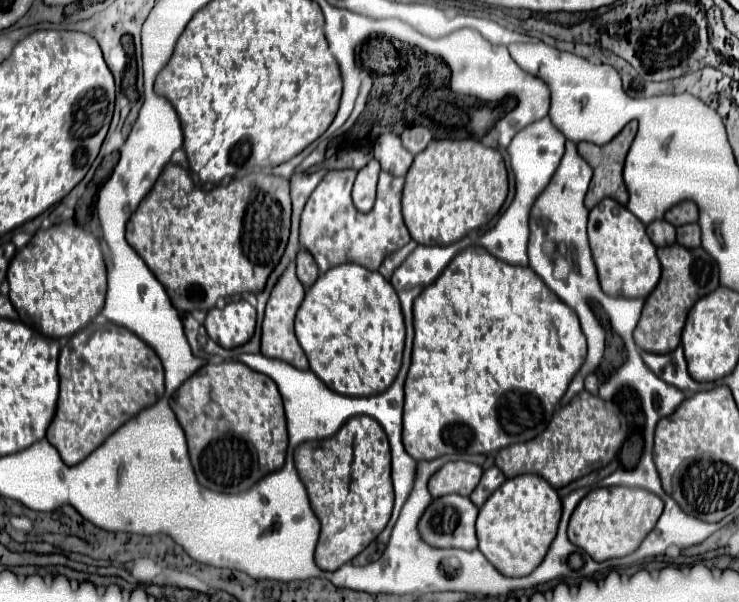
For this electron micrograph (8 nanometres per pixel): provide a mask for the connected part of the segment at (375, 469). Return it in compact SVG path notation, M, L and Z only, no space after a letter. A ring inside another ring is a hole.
M353 416L335 436L301 444L295 450L295 464L321 522L315 562L323 570L337 570L363 552L391 518L393 484L387 434L371 416Z

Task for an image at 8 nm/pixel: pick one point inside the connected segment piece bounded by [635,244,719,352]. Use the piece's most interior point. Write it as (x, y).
(688, 275)

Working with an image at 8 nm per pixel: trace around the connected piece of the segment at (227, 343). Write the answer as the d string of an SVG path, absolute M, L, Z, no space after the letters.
M247 300L229 302L223 310L213 308L207 314L205 328L219 346L237 348L249 342L255 332L255 308Z

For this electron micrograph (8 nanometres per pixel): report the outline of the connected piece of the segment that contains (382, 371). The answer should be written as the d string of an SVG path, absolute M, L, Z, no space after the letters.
M341 264L321 274L319 280L309 288L297 318L295 334L309 358L309 368L325 382L327 388L343 396L373 396L387 390L403 360L405 346L405 324L403 312L395 288L379 272L367 270L359 264Z

